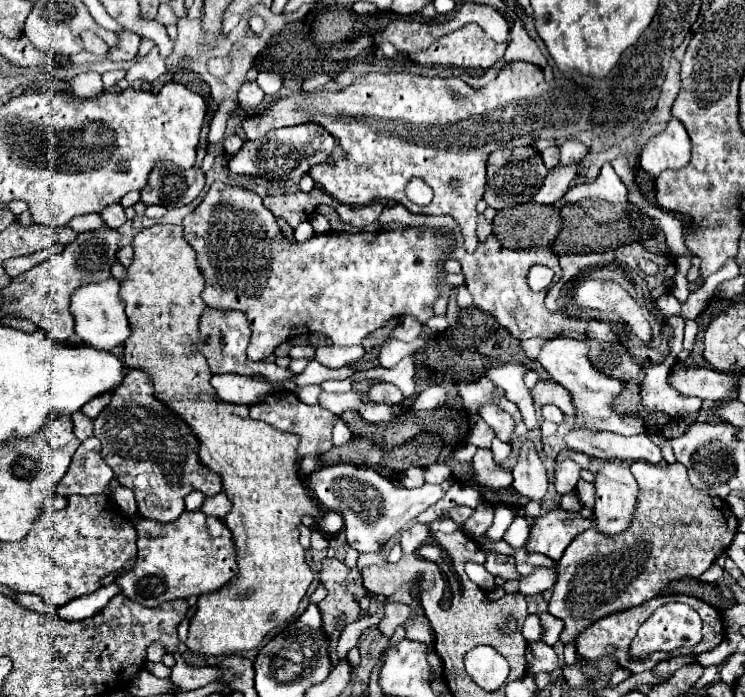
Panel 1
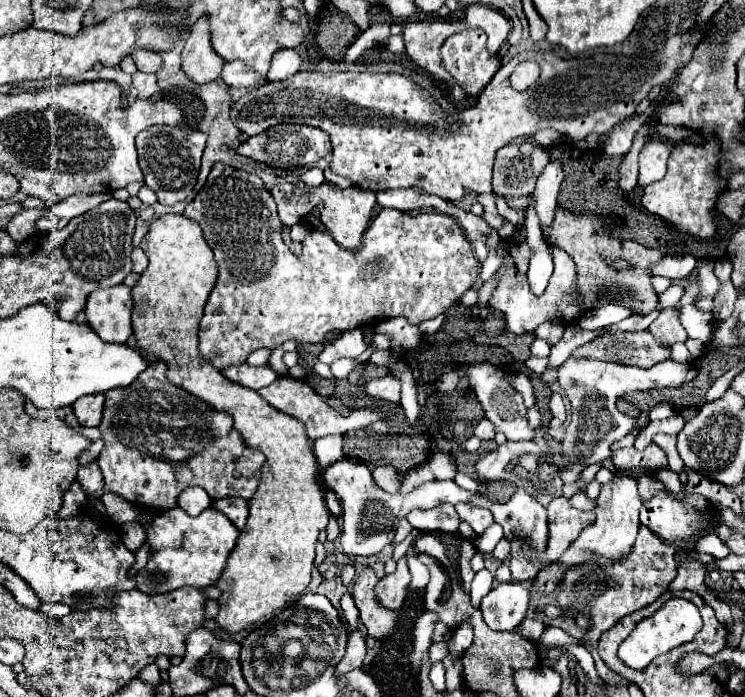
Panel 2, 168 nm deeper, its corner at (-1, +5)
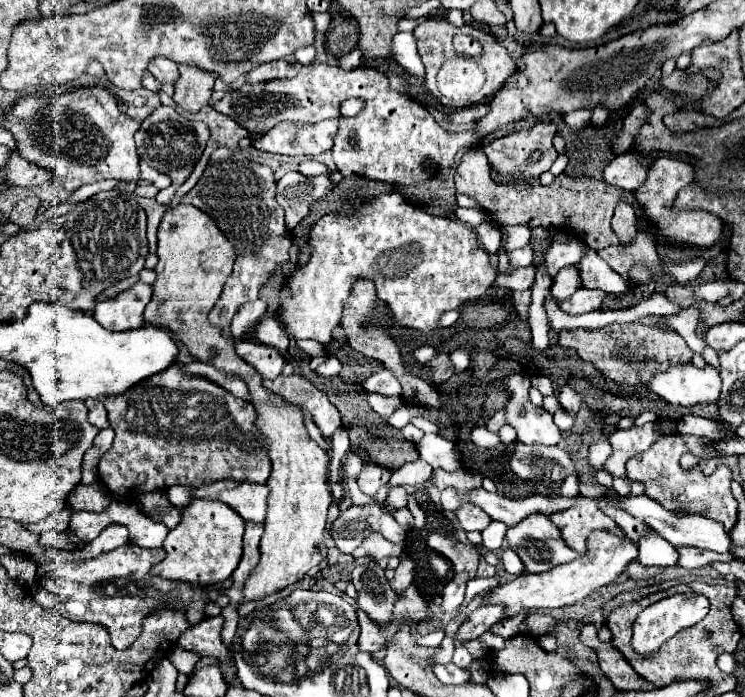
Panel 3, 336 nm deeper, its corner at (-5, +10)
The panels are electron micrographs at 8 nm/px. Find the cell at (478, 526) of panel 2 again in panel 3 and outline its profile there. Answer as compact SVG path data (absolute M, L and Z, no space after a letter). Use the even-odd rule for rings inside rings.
M463 502L463 506L461 508L457 508L455 510L455 514L457 514L457 518L459 518L459 522L461 522L461 526L463 526L463 530L485 530L489 524L491 524L491 518L489 518L489 514L485 514L479 506L475 506L475 504L471 504L471 502Z

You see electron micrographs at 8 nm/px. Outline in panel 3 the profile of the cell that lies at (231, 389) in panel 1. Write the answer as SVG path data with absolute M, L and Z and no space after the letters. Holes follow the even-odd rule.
M239 340L239 342L235 342L235 350L241 360L245 360L249 366L253 366L267 380L277 378L285 364L285 358L275 348L271 348L263 342Z

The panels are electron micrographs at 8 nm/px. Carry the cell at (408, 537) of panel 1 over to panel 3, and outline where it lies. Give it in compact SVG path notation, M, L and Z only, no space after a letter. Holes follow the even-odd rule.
M403 558L401 564L397 566L395 578L389 582L389 586L391 586L395 592L401 594L407 586L411 586L413 576L415 576L415 562L413 562L411 558Z

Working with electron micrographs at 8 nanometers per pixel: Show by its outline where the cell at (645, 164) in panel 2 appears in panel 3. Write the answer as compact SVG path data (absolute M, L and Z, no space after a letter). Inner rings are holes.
M625 152L619 154L603 172L603 180L611 186L617 186L621 190L637 190L641 184L647 182L649 172L653 162L645 162L639 164L643 158L633 154L633 152Z

